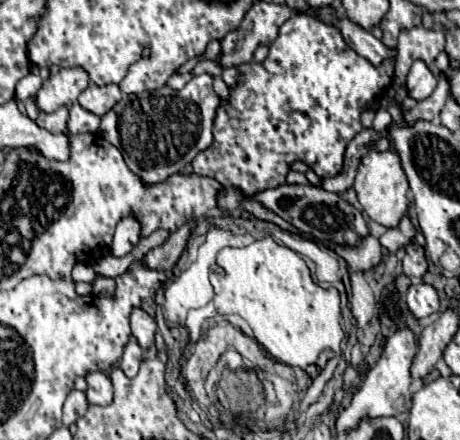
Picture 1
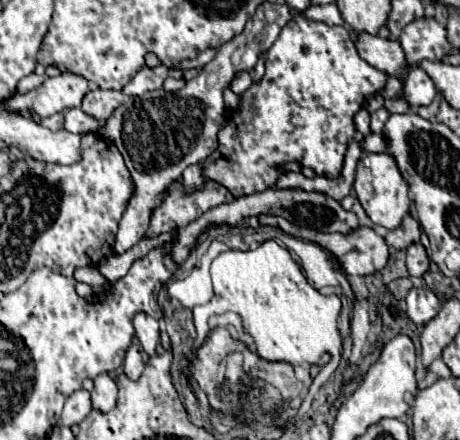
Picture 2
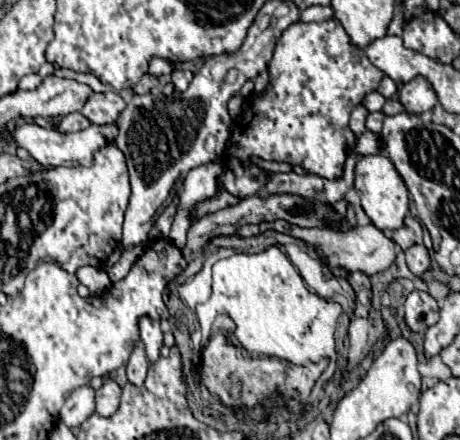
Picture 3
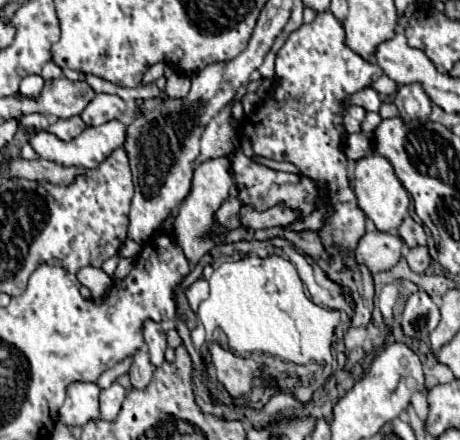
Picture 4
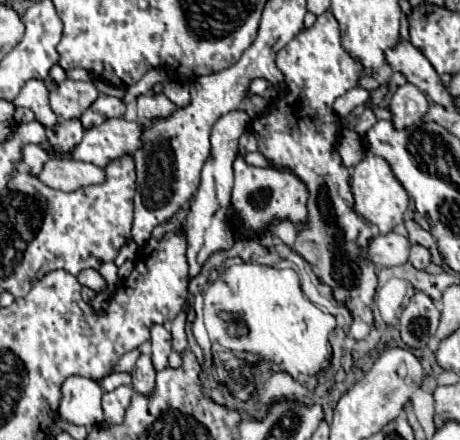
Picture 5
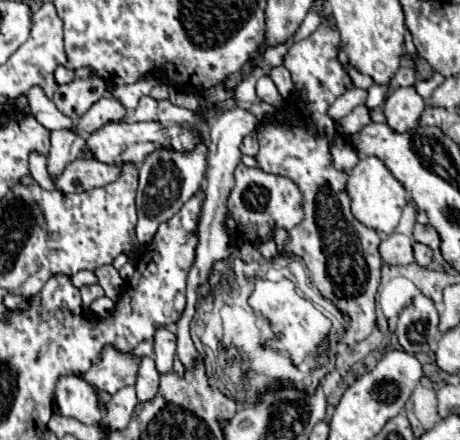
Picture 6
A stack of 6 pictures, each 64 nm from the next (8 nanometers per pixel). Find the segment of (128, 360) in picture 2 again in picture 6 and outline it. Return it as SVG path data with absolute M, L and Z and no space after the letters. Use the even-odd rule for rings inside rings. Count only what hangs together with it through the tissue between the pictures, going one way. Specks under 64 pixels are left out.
M144 356L140 360L138 376L136 376L136 394L138 394L138 400L140 402L152 400L152 396L156 396L158 380L160 380L160 374L156 372L154 360L150 356Z

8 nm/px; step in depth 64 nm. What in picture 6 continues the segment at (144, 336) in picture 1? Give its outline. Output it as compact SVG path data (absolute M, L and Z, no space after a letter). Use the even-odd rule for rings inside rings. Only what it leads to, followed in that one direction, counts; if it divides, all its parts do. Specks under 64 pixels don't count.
M158 328L154 334L154 360L160 374L172 372L172 360L176 356L176 336L166 328Z

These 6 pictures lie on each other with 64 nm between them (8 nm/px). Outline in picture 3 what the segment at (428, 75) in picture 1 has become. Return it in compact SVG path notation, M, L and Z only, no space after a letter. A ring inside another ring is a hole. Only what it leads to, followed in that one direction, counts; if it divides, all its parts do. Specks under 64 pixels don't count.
M416 76L414 80L406 82L400 88L398 96L406 112L412 112L412 114L426 114L438 104L436 92L432 90L432 86L426 82L424 76Z

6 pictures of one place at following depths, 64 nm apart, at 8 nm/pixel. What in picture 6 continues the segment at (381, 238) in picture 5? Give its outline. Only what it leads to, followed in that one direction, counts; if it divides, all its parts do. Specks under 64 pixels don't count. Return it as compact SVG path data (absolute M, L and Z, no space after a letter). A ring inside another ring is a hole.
M390 234L388 238L384 238L378 246L380 250L380 258L384 264L410 264L414 262L412 256L412 238L404 236L404 234Z

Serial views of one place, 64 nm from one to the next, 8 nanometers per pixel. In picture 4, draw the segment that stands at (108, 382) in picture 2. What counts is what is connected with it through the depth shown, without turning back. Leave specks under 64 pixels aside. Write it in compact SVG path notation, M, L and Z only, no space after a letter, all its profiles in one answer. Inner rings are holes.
M112 382L110 388L100 392L100 418L102 420L114 420L122 408L126 396L126 388L122 388L118 382Z

